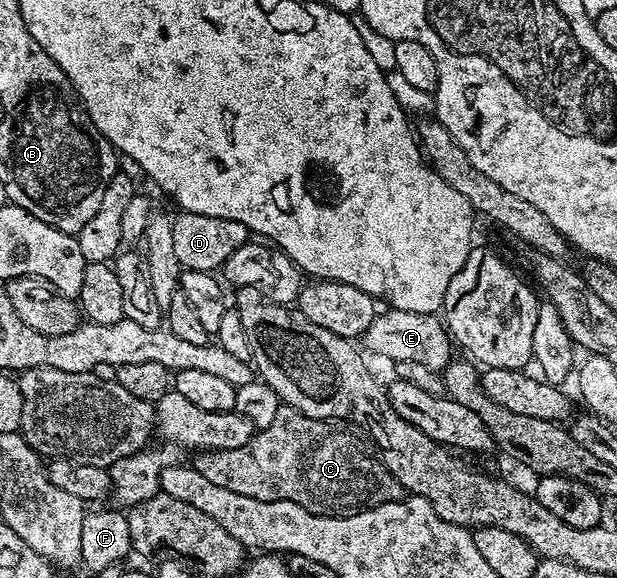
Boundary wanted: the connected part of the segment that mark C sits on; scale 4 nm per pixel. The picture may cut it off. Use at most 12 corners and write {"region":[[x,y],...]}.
{"region":[[282,406],[192,466],[232,494],[317,516],[403,499],[345,422]]}

